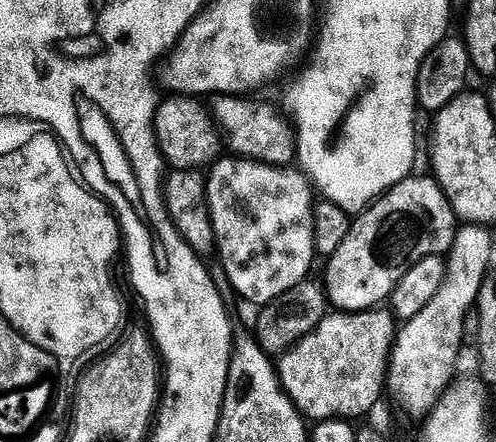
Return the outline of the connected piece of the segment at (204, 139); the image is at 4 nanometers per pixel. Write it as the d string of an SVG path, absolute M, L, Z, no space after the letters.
M173 94L170 100L156 105L153 134L157 138L157 145L161 147L166 165L178 172L208 169L217 163L223 152L223 133L214 119L210 105L192 94Z

